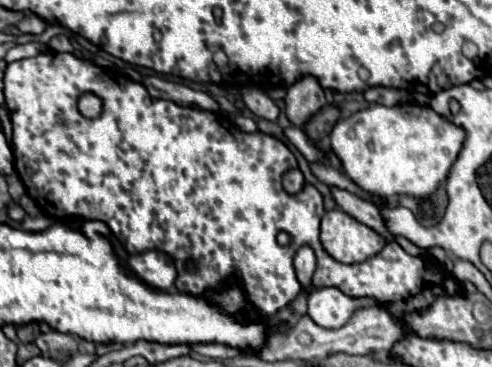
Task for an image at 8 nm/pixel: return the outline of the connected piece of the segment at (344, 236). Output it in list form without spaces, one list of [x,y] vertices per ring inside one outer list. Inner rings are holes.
[[[340,208],[330,210],[322,216],[320,242],[334,260],[344,264],[362,262],[378,254],[386,244],[380,234],[354,220]]]

